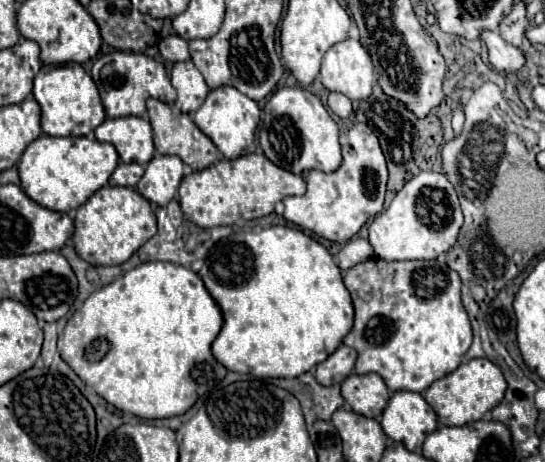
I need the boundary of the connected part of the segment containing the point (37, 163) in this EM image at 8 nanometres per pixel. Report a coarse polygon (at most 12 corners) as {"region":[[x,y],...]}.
{"region":[[41,134],[19,162],[37,204],[73,212],[119,154],[85,136]]}

